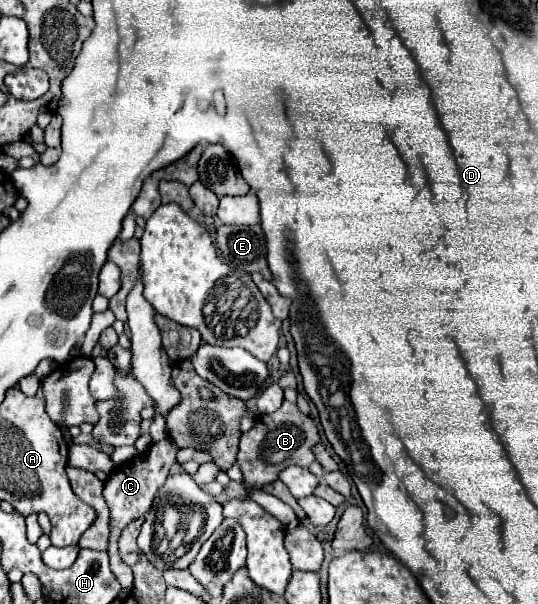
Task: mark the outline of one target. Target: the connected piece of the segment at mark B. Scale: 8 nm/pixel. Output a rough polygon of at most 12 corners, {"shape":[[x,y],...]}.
{"shape":[[284,400],[240,438],[244,484],[218,496],[248,496],[286,466],[308,466],[320,442],[314,420]]}

